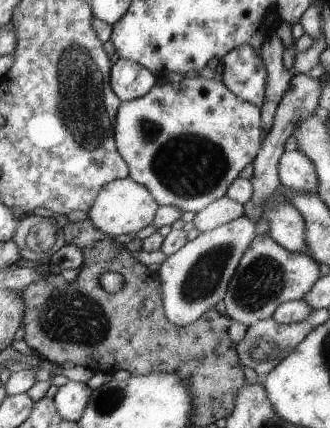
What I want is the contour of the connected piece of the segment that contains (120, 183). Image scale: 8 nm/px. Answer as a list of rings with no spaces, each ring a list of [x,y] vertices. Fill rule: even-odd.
[[[126,177],[106,183],[96,193],[96,199],[92,201],[92,205],[86,213],[95,229],[110,238],[116,238],[118,235],[136,233],[149,225],[158,209],[156,201],[150,197],[150,193],[142,185],[134,183],[131,178]]]

